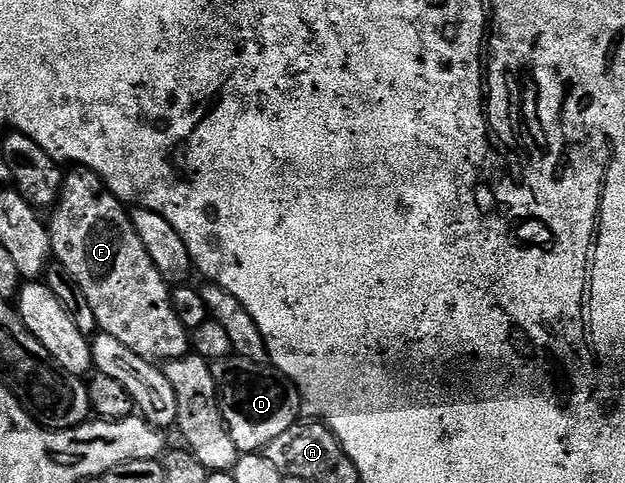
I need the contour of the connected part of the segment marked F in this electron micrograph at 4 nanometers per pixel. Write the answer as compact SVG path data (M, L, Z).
M72 168L64 175L60 199L47 223L55 261L78 280L78 288L94 308L97 327L153 364L183 358L190 350L190 332L178 320L169 283L154 268L125 203L93 170Z

